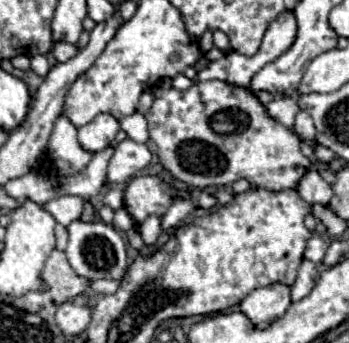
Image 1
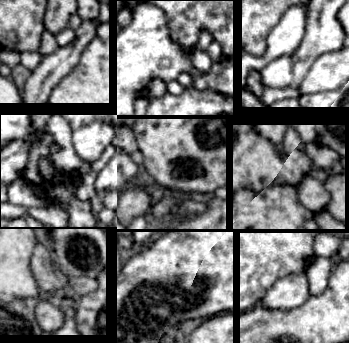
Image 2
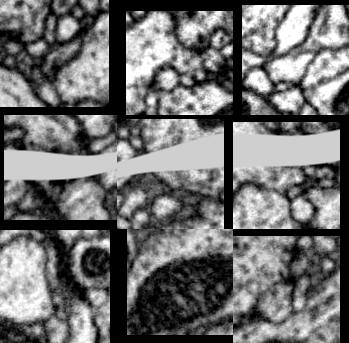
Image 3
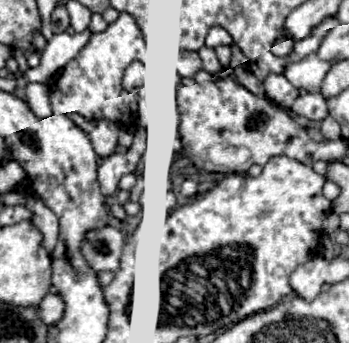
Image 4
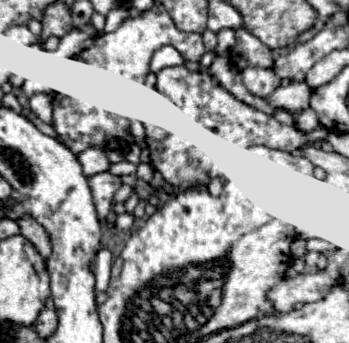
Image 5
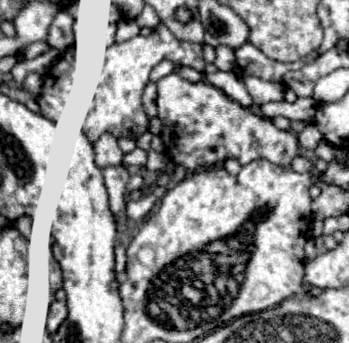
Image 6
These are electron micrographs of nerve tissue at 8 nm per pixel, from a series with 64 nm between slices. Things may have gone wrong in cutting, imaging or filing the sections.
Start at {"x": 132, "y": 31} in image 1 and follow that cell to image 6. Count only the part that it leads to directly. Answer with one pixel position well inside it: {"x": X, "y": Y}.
{"x": 106, "y": 94}

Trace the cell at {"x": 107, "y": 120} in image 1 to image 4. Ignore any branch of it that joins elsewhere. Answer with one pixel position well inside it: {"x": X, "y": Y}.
{"x": 105, "y": 134}

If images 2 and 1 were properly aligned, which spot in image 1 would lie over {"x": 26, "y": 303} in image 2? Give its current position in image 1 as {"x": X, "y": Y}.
{"x": 43, "y": 304}

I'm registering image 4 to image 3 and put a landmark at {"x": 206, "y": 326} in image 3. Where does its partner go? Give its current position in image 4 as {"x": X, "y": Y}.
{"x": 224, "y": 325}

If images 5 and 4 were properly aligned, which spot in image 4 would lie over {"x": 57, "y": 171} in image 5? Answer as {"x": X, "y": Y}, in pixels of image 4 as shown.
{"x": 70, "y": 153}

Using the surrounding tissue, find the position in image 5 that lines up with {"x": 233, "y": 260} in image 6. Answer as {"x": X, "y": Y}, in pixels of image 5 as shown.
{"x": 214, "y": 278}

